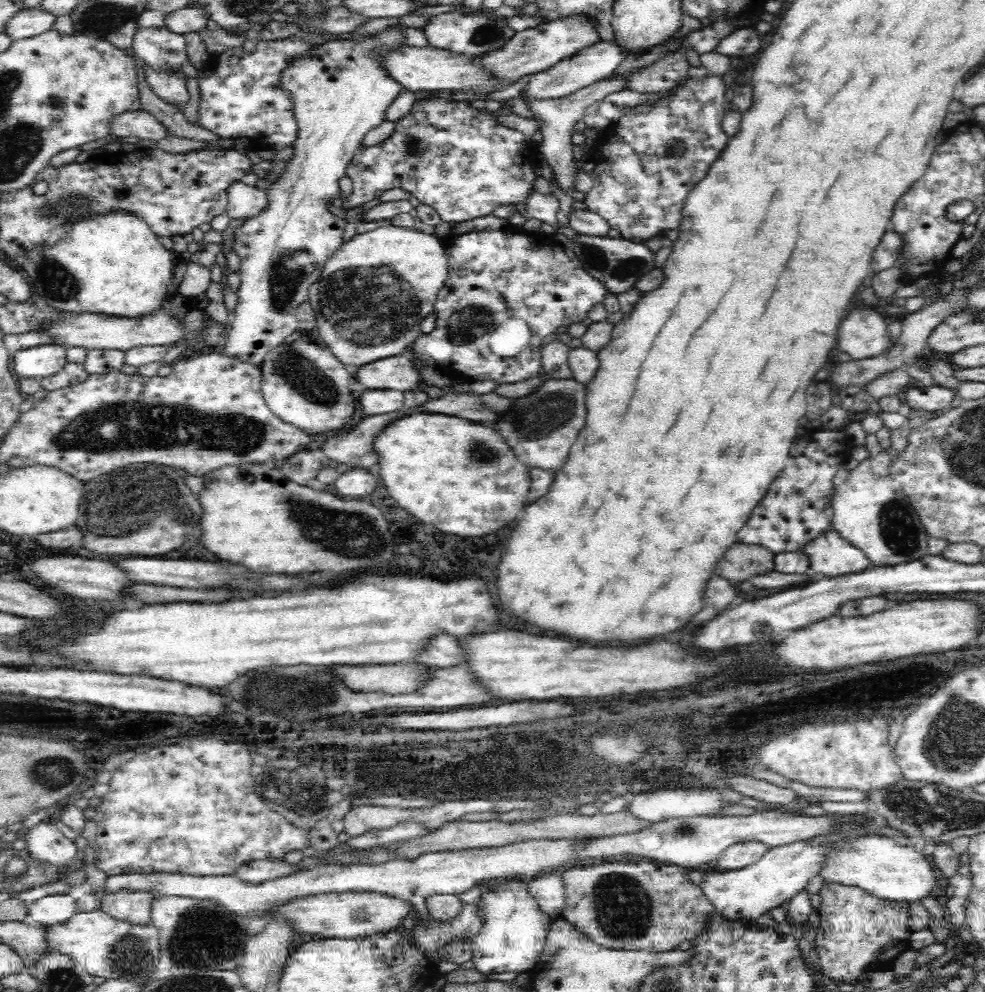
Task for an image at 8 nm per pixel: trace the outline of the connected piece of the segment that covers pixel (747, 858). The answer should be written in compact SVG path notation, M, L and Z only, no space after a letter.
M758 841L739 842L723 850L715 865L721 871L730 871L750 866L767 851L768 847Z

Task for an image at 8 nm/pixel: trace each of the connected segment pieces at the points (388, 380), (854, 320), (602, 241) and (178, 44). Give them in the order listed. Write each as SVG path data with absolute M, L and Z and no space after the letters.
M409 352L383 358L354 370L356 382L370 390L401 390L403 393L420 386L420 371L410 361Z
M870 304L852 308L836 328L836 344L854 360L876 356L892 347L887 323L884 313L874 311Z
M578 233L568 244L576 253L576 257L580 259L584 270L590 276L596 277L596 280L602 281L607 288L607 293L613 293L614 295L622 294L626 290L634 288L634 284L642 276L650 274L656 268L655 252L646 247L644 242L637 243L621 237L600 238Z
M136 28L132 50L142 62L154 68L181 70L187 60L184 36L170 28Z

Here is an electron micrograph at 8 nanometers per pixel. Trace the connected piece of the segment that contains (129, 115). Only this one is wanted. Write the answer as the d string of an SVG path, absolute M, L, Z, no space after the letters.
M144 110L116 113L108 121L109 134L120 138L136 136L140 140L160 140L168 136L156 119Z

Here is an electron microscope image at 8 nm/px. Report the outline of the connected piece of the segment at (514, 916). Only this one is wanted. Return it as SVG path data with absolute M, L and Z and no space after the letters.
M516 878L508 880L504 888L496 885L497 883L491 883L482 886L482 894L476 902L482 907L484 927L474 941L470 941L474 969L486 975L504 972L532 973L542 956L546 936L553 921L540 912L538 903L529 893L526 881Z

